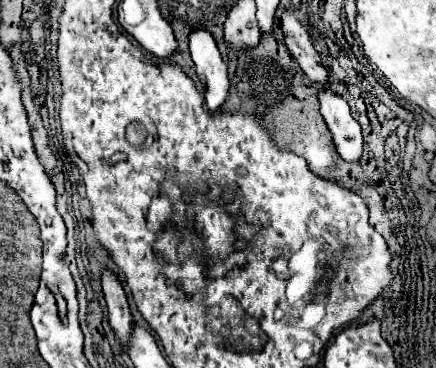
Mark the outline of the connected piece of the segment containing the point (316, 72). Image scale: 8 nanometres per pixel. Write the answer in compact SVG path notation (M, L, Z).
M286 9L282 13L282 31L284 31L284 41L292 57L300 63L302 71L312 79L312 83L326 87L328 85L328 71L322 67L320 55L312 45L312 39L308 35L308 29L296 19L294 9Z

